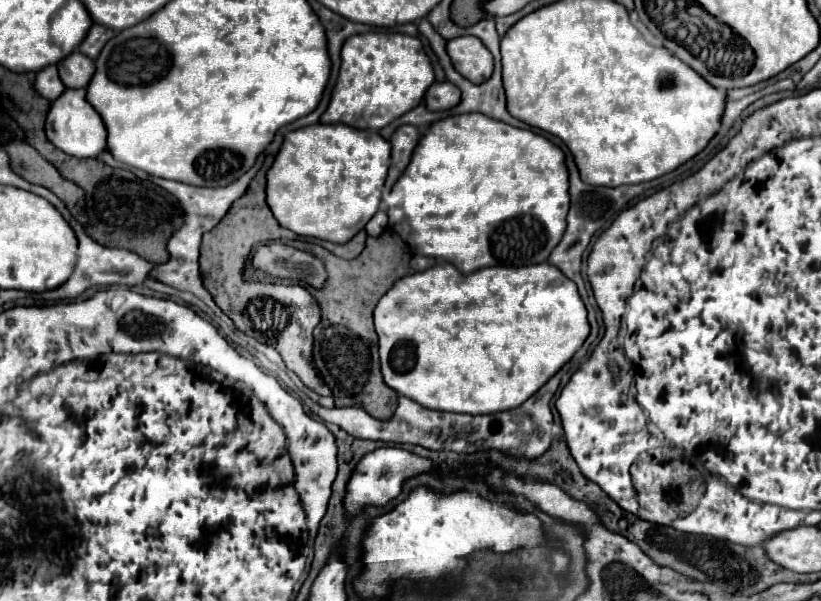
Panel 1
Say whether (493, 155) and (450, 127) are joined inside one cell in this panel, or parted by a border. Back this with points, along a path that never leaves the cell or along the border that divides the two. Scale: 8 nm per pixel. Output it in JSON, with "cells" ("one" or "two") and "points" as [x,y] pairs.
{"cells":"one","points":[[471,141]]}

